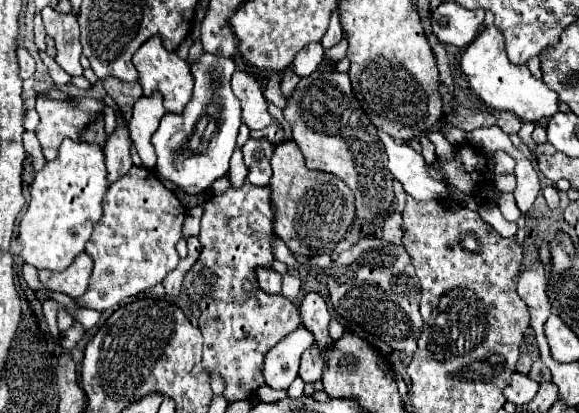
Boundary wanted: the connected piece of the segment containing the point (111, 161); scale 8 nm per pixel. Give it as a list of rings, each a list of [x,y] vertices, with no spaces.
[[[123,122],[123,124],[117,126],[117,130],[109,136],[109,140],[107,140],[105,148],[103,148],[109,184],[113,184],[113,182],[115,182],[117,178],[121,178],[123,174],[127,174],[127,170],[133,166],[131,156],[129,156],[129,146],[131,146],[131,138],[129,138],[127,124]]]

